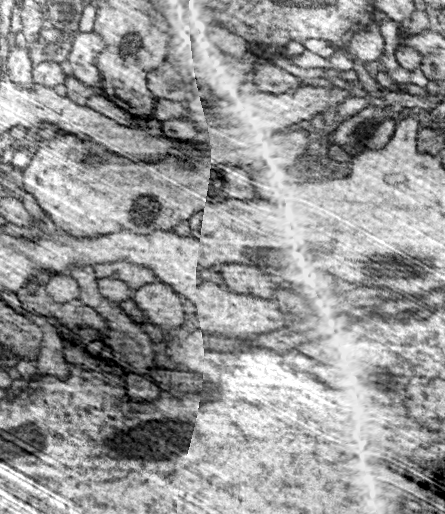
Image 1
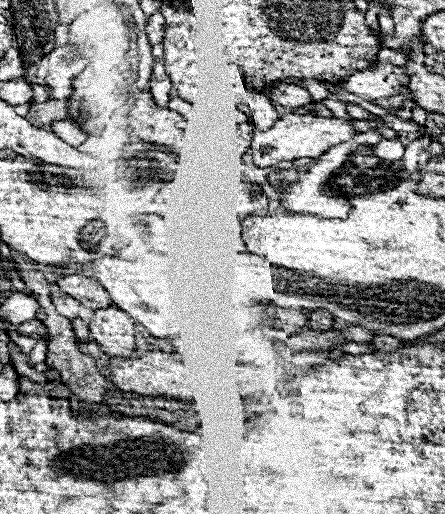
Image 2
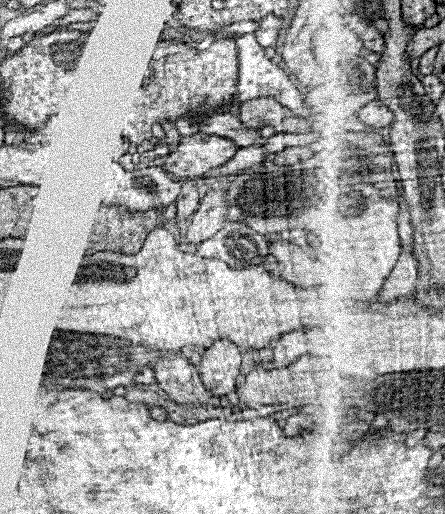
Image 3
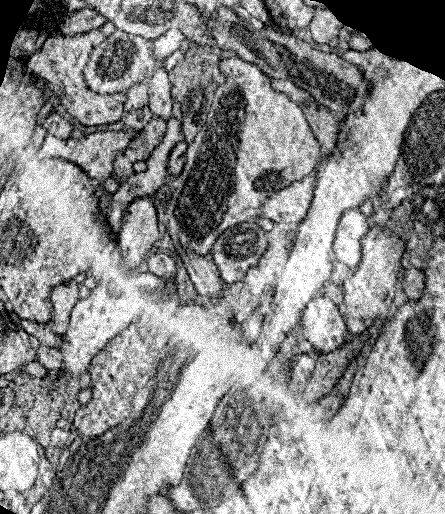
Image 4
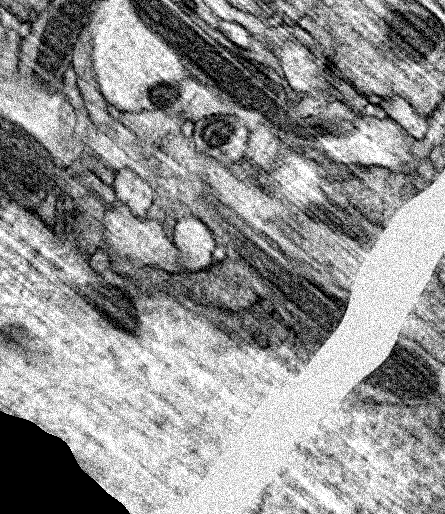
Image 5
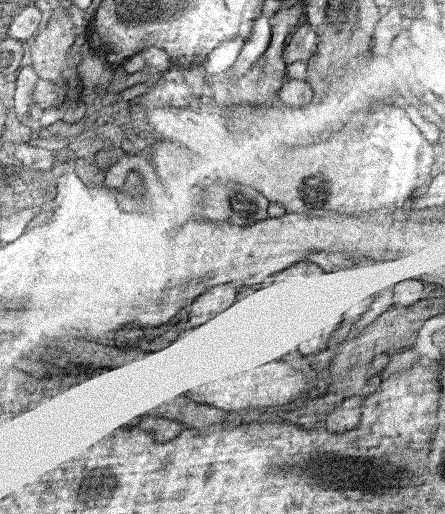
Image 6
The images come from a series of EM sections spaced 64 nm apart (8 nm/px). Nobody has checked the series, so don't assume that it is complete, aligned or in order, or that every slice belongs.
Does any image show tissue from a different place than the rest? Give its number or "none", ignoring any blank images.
none

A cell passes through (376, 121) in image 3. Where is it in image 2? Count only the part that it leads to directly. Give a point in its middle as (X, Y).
(18, 93)

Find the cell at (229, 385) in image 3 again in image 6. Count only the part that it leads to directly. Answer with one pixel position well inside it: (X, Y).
(215, 301)

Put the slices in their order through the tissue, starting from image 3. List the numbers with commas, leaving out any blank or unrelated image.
3, 4, 5, 2, 1, 6

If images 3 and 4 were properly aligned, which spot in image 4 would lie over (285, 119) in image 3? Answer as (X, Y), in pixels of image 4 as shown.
(140, 149)

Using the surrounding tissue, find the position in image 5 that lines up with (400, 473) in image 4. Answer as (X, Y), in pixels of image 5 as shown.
(212, 416)

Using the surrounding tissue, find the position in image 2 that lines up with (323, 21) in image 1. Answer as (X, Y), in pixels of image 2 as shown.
(319, 58)

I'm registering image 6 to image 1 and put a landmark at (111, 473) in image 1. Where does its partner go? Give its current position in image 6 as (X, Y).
(379, 505)

